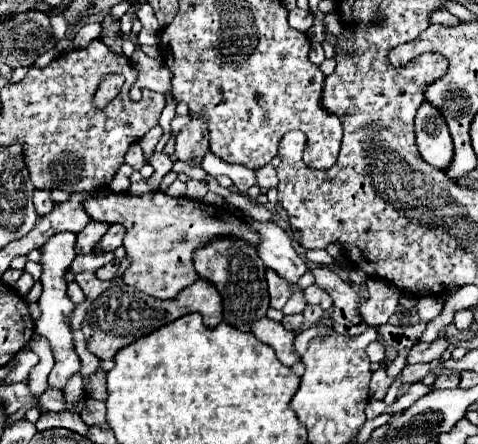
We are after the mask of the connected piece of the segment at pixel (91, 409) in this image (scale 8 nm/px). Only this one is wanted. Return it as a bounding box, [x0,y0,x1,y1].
[80,400,108,428]

